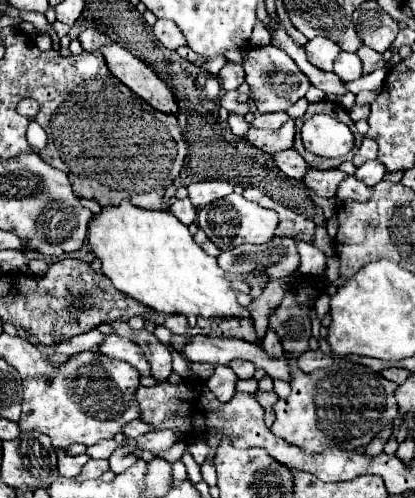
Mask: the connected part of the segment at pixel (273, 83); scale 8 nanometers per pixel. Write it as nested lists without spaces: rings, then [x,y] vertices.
[[[263,46],[263,48],[251,48],[245,54],[245,82],[253,90],[253,98],[259,112],[285,112],[289,106],[293,106],[299,98],[305,96],[311,82],[309,78],[297,68],[297,64],[287,56],[281,48],[275,46]]]

